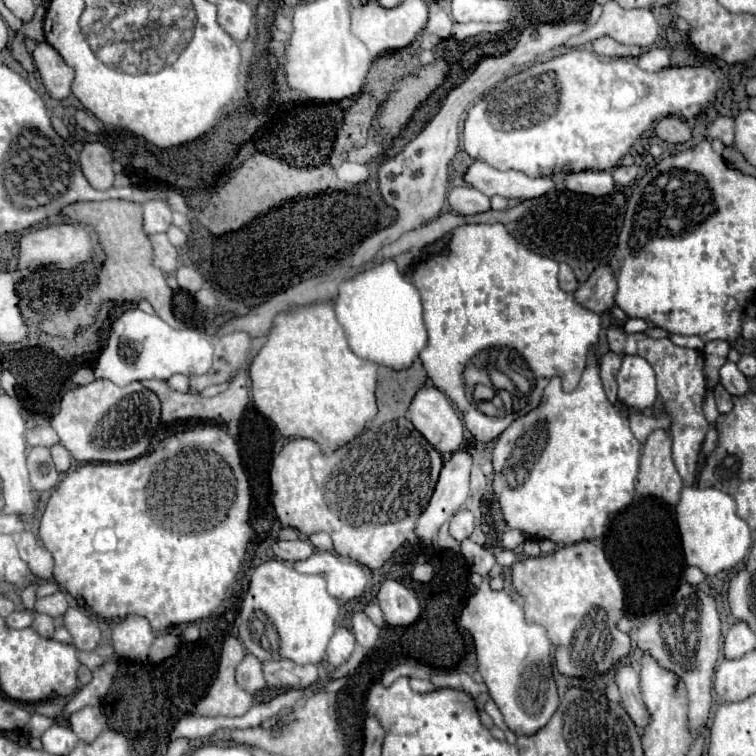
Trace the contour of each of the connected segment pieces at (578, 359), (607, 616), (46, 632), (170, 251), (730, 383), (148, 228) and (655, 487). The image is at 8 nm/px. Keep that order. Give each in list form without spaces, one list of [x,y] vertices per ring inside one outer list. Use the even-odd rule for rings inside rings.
[[[503,224],[459,226],[451,236],[449,250],[449,256],[435,256],[421,262],[411,274],[421,294],[423,322],[429,336],[427,348],[423,348],[419,358],[433,384],[443,390],[461,412],[469,410],[473,402],[465,396],[463,384],[463,370],[467,362],[491,346],[505,346],[517,350],[527,364],[533,364],[533,374],[537,378],[551,380],[553,376],[559,376],[565,392],[575,390],[583,368],[587,366],[587,354],[599,342],[601,318],[575,302],[573,292],[563,292],[559,288],[557,262],[517,244],[517,240],[507,234]]]
[[[598,540],[581,541],[571,546],[563,546],[553,554],[539,558],[525,558],[513,564],[513,586],[523,596],[527,624],[539,624],[547,628],[551,646],[555,648],[557,670],[563,676],[589,680],[599,674],[607,674],[619,660],[631,652],[629,634],[617,628],[617,622],[625,614],[625,584],[613,570],[611,562]]]
[[[35,614],[35,624],[31,624],[31,628],[35,628],[35,632],[39,632],[41,636],[51,638],[55,628],[53,628],[53,618],[47,614]]]
[[[155,234],[155,236],[151,236],[151,242],[153,242],[155,250],[157,250],[157,266],[165,274],[175,272],[177,270],[177,250],[169,242],[167,234]]]
[[[725,362],[721,368],[721,384],[731,396],[745,396],[749,392],[747,378],[739,372],[739,368],[733,362]]]
[[[149,200],[143,204],[145,210],[145,232],[155,234],[155,232],[167,232],[171,226],[171,208],[165,200]]]
[[[653,430],[647,436],[635,490],[639,496],[655,496],[675,506],[681,494],[681,478],[671,460],[671,440],[665,430]]]

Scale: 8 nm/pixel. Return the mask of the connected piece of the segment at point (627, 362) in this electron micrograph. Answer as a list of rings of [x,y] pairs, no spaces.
[[[625,356],[617,372],[617,400],[633,410],[651,408],[657,400],[655,372],[641,356]]]

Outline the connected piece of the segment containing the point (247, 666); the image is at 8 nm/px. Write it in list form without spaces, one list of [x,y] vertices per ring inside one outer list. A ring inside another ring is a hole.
[[[247,654],[237,668],[237,682],[241,688],[253,694],[263,690],[267,686],[267,682],[263,680],[263,664],[255,656]]]

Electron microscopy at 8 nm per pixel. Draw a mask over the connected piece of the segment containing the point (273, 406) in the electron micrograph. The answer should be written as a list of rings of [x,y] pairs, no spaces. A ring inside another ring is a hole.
[[[311,304],[293,312],[281,312],[275,316],[275,324],[267,336],[265,346],[257,352],[249,366],[251,394],[255,408],[275,422],[277,430],[285,438],[309,438],[323,448],[323,452],[335,452],[339,444],[355,440],[365,426],[377,416],[375,382],[377,364],[355,356],[347,344],[345,332],[337,322],[331,304]]]

